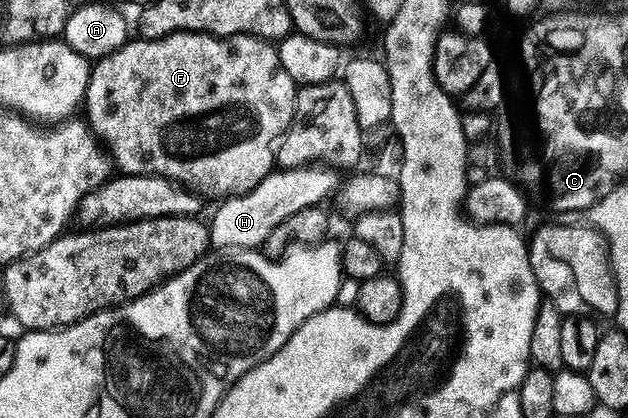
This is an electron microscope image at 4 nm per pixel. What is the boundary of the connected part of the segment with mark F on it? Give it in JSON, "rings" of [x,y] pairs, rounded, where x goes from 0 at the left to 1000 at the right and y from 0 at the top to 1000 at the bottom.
{"rings":[[[275,77],[271,86],[261,86],[252,96],[232,96],[229,91],[207,93],[189,120],[183,120],[174,134],[153,146],[146,156],[142,177],[142,211],[135,218],[134,256],[142,256],[139,294],[150,325],[170,356],[178,390],[186,392],[194,414],[207,421],[256,421],[263,431],[272,431],[322,471],[346,469],[344,474],[363,474],[384,469],[396,459],[419,426],[425,426],[438,402],[438,366],[443,342],[470,273],[473,244],[473,215],[476,203],[467,191],[463,177],[452,165],[446,146],[443,117],[427,96],[414,86],[336,86],[331,77]]]}

